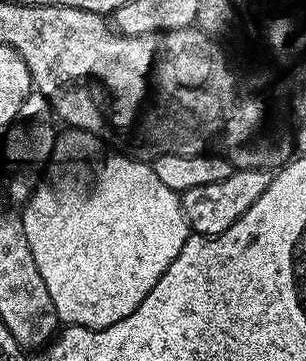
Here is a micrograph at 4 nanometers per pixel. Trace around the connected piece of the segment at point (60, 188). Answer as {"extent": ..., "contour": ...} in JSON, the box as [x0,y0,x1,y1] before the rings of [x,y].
{"extent":[22,129,190,329],"contour":[[[64,129],[62,132],[61,130],[55,136],[55,147],[52,150],[47,169],[48,183],[52,187],[38,188],[37,186],[31,192],[22,207],[24,208],[22,220],[30,251],[33,253],[35,264],[38,265],[42,280],[46,283],[47,292],[50,293],[51,300],[54,301],[59,322],[64,325],[93,329],[114,325],[118,321],[130,317],[130,313],[134,313],[134,309],[138,309],[142,305],[146,293],[150,293],[150,289],[154,289],[154,285],[158,285],[158,277],[162,277],[162,273],[166,273],[166,269],[170,267],[170,261],[174,261],[174,257],[178,257],[182,245],[186,245],[190,228],[188,219],[183,215],[183,209],[180,207],[181,196],[166,185],[162,185],[162,181],[158,181],[158,173],[154,173],[151,162],[141,161],[127,153],[121,153],[88,131]]]}

